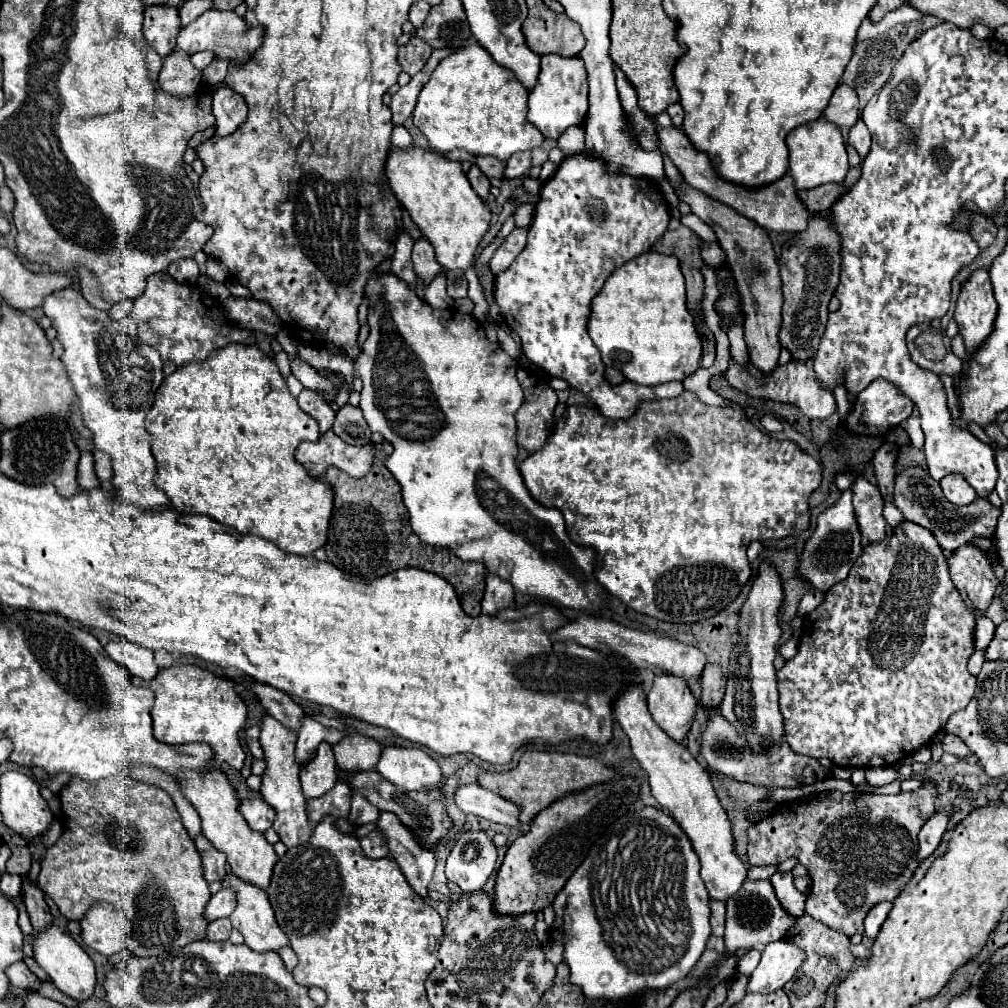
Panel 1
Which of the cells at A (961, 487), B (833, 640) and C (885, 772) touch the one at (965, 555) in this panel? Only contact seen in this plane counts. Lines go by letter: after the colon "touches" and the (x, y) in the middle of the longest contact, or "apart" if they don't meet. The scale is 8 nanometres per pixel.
A: apart
B: touches (950, 576)
C: apart

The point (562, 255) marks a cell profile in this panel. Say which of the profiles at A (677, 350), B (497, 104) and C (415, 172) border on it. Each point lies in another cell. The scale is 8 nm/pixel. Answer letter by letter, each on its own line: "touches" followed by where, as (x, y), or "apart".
A: touches (594, 297)
B: apart
C: apart

